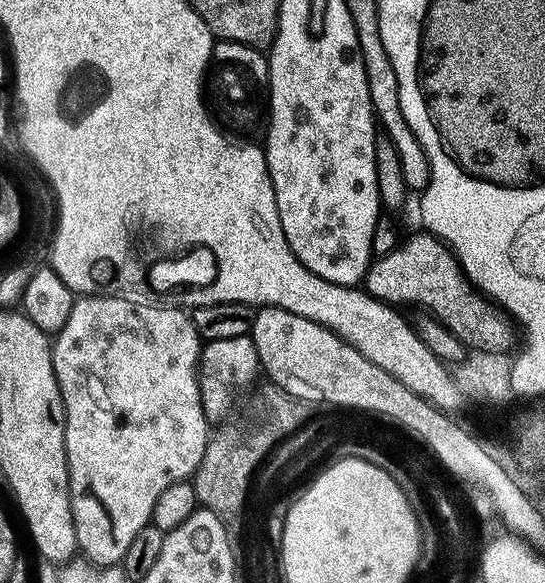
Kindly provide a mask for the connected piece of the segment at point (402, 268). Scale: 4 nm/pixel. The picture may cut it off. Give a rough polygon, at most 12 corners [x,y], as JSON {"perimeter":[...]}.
{"perimeter":[[428,231],[376,258],[363,288],[426,309],[470,350],[506,353],[515,325]]}

